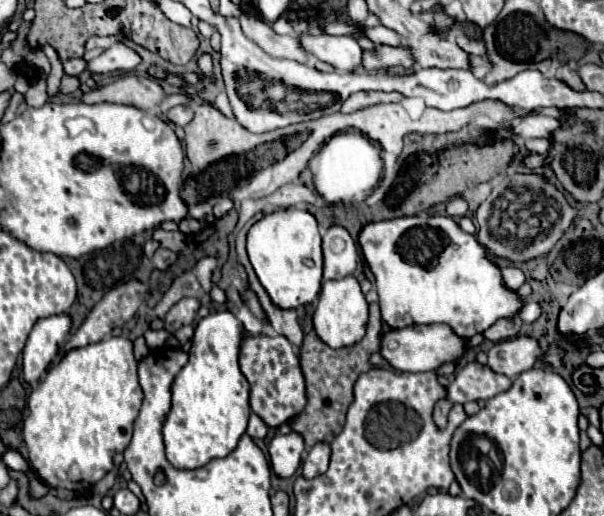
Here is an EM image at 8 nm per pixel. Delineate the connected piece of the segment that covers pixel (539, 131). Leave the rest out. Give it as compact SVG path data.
M530 115L526 119L522 119L519 124L511 126L510 132L520 137L548 137L552 135L558 127L562 125L562 121L546 117L546 115Z

